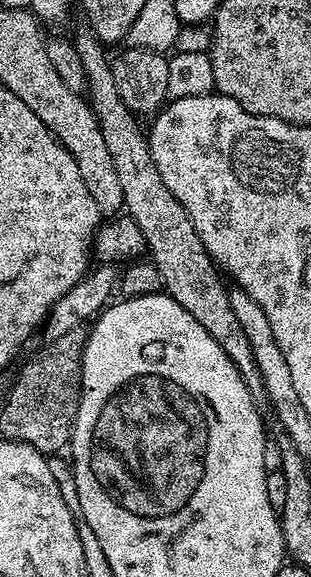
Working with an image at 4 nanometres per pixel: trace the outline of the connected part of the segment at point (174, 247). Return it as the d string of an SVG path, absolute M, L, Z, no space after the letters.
M86 21L80 23L72 36L72 42L75 52L82 60L82 67L86 70L86 97L100 122L106 149L110 149L114 169L118 172L118 181L124 194L124 211L134 221L138 221L138 229L142 229L147 254L161 274L163 290L174 301L178 301L178 305L182 305L182 309L186 309L186 313L190 313L190 317L194 317L194 321L198 321L198 325L202 325L202 329L206 329L206 333L210 333L218 345L222 345L226 357L234 361L242 381L246 381L256 406L267 408L269 401L266 385L262 381L258 361L254 361L250 337L246 337L234 309L230 309L229 284L221 268L208 256L206 245L202 245L202 237L198 237L198 229L194 229L194 221L190 221L190 213L186 213L178 197L166 189L152 160L145 128L140 128L141 120L118 93L105 44L94 33L92 26Z

